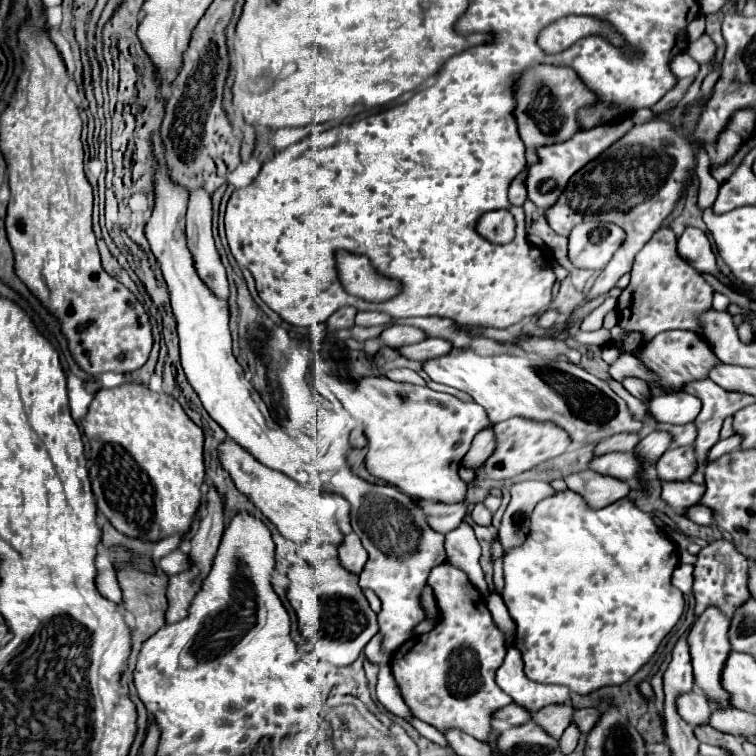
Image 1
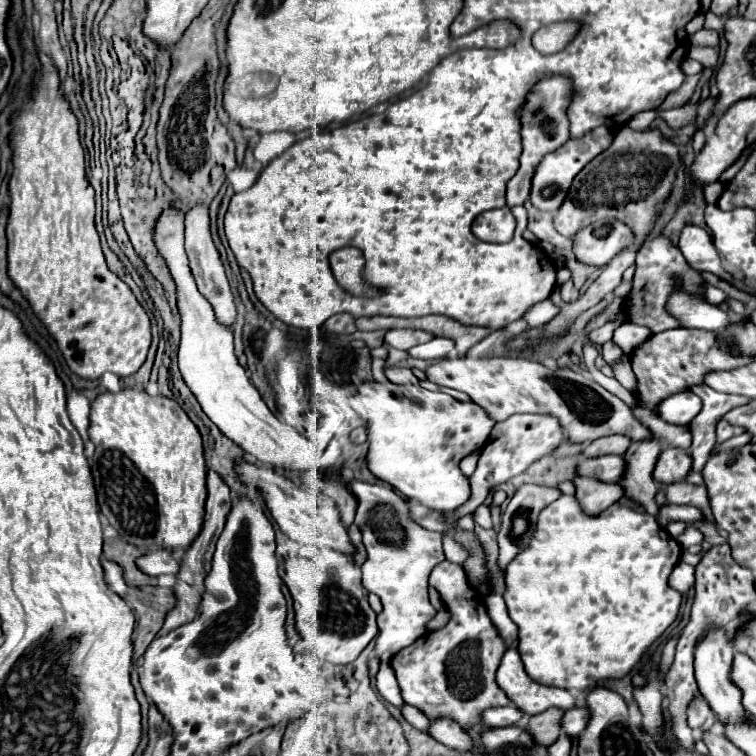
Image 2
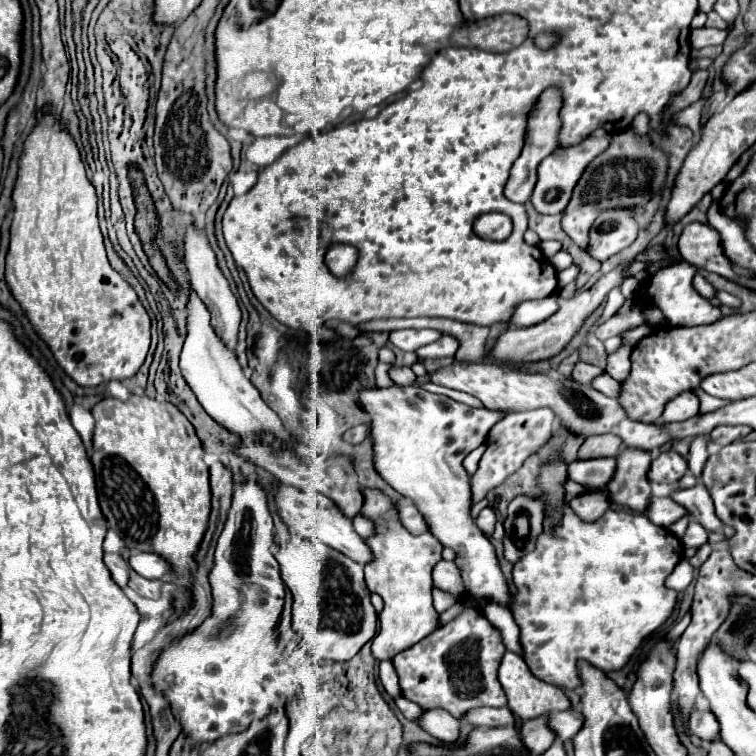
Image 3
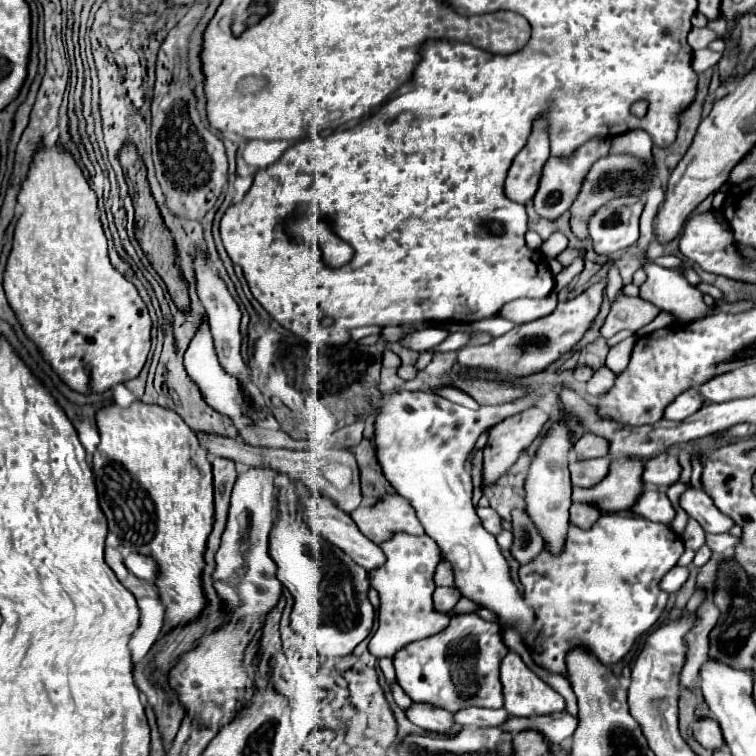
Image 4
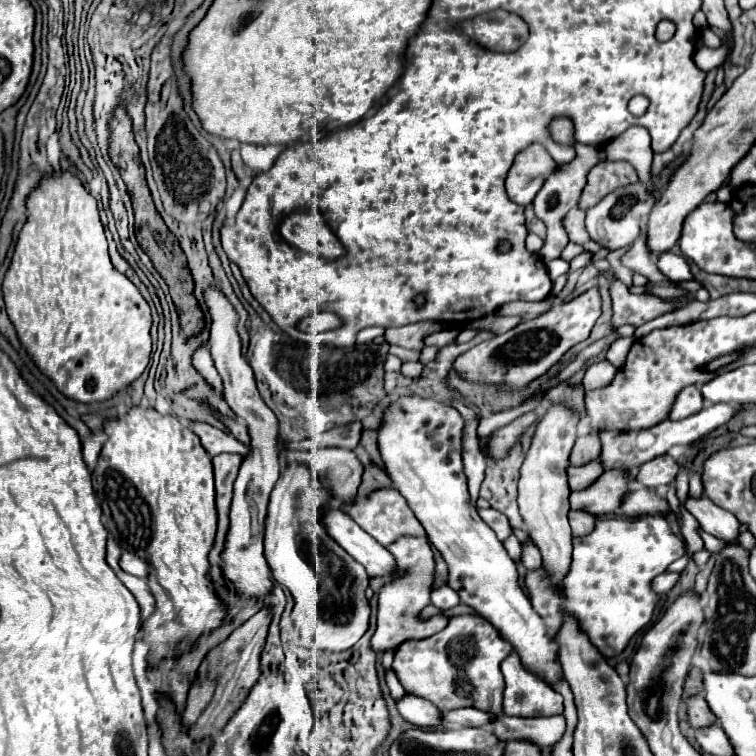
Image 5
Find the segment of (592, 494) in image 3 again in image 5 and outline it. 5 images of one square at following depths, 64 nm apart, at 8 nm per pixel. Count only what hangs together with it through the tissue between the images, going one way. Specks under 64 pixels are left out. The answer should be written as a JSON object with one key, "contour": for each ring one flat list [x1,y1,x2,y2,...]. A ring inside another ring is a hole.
{"contour":[[570,512,570,526,572,526,572,536,580,538,586,536,594,530,594,522,596,518,592,514,586,512]]}

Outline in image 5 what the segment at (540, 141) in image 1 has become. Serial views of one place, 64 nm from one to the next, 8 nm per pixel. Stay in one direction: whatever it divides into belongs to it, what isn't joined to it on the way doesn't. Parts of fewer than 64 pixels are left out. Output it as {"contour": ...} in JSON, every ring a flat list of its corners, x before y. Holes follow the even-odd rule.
{"contour":[[532,144,522,150,506,178,506,192,510,200,520,206,532,204,542,184,548,180,548,176,554,174,554,170,556,162,540,144]]}

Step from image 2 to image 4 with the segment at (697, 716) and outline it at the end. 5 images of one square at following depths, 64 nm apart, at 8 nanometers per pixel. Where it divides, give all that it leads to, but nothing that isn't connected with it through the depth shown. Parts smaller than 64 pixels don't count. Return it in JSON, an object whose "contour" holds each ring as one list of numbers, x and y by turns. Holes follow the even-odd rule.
{"contour":[[700,718,700,720,696,720,694,726,692,726,692,730,694,730,694,738,696,738,704,748,708,748,708,750,712,750,712,752,722,750,722,748,726,746,718,722,712,720,712,718]]}

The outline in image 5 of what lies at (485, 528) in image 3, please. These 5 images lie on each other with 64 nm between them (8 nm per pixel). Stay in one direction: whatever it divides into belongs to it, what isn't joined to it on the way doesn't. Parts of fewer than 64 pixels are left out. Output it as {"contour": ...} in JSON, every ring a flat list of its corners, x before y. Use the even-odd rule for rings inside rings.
{"contour":[[488,508,488,510,478,510,478,514,482,516,482,520,496,532,498,540,506,540,510,534,512,534,512,526,508,522,508,518,504,518,504,514,500,514,498,510,494,508]]}

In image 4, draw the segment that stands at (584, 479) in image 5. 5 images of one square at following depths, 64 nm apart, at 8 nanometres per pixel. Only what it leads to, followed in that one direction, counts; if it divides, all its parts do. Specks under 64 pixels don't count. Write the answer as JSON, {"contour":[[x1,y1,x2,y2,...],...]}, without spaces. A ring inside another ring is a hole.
{"contour":[[592,458,592,460,580,460,570,464,570,476,572,476,572,486,580,488,590,488,598,484,606,474,608,474,610,458]]}

